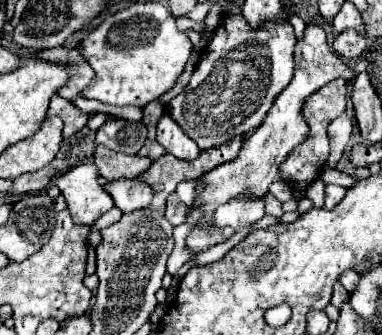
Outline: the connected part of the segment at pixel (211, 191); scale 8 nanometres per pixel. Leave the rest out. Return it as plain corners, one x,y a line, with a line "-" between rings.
309,21
303,37
297,39
297,45
295,45
293,81
287,85
287,89
283,93
279,93
275,97
273,107
261,121
259,129
243,141
239,155
233,161
219,165
201,177
203,185
197,187
195,205
203,205
205,207
203,213
213,213
213,209
217,209
219,205
227,203
229,199
233,199
249,189
253,189
253,193
267,193
269,185
277,179
279,163
291,153
291,149
295,145
305,141
305,137
309,133
309,125
303,117
305,101
309,99
309,95
313,95
317,89
321,89
323,85
327,85
329,81
333,81
337,77
351,79
353,71
337,57
337,53
333,53
333,49
329,49
323,27
319,27
315,21

